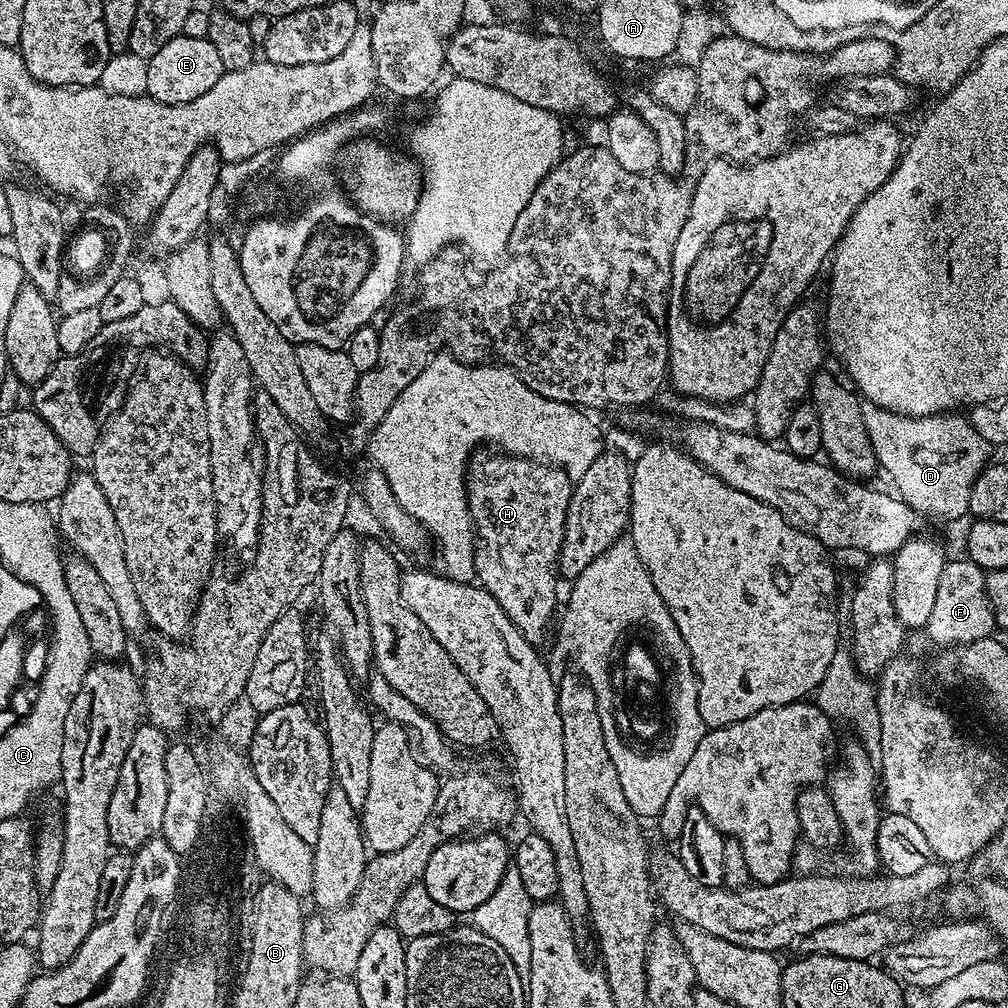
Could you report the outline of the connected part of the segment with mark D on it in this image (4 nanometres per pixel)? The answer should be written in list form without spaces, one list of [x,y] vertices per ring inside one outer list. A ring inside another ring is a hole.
[[[867,402],[861,403],[860,416],[864,420],[864,432],[872,435],[871,443],[878,451],[879,463],[884,463],[893,486],[897,488],[893,489],[901,500],[909,504],[917,514],[929,512],[932,516],[945,516],[948,520],[969,515],[968,507],[974,482],[990,463],[990,457],[988,457],[990,445],[986,438],[982,438],[982,434],[978,434],[978,430],[974,430],[971,422],[965,417],[963,420],[960,414],[903,416]]]

